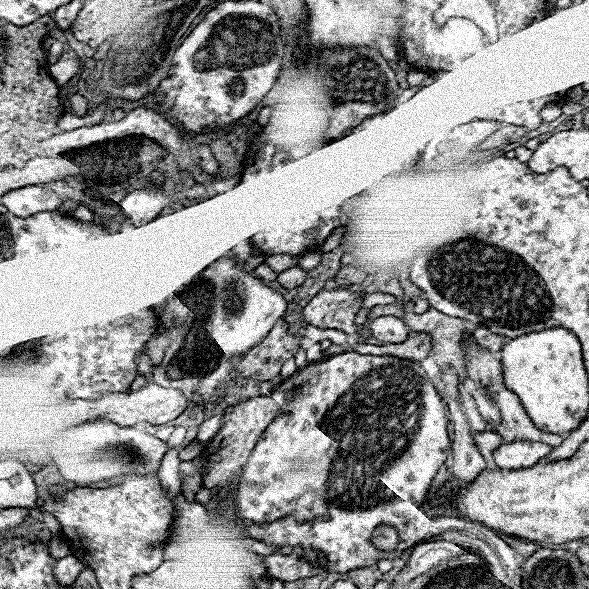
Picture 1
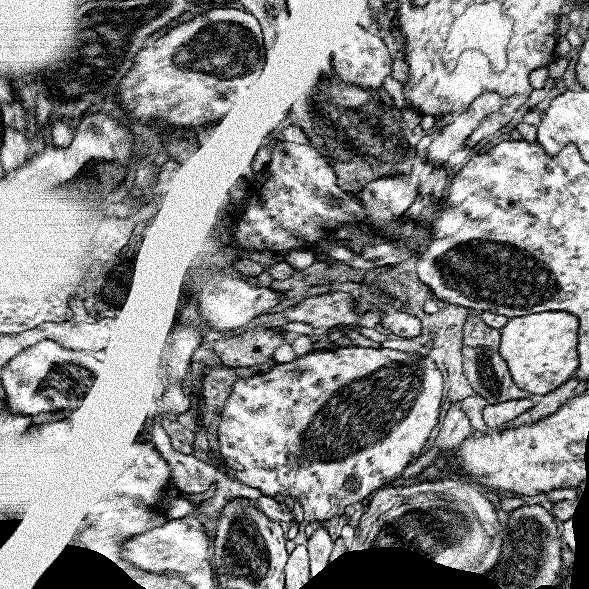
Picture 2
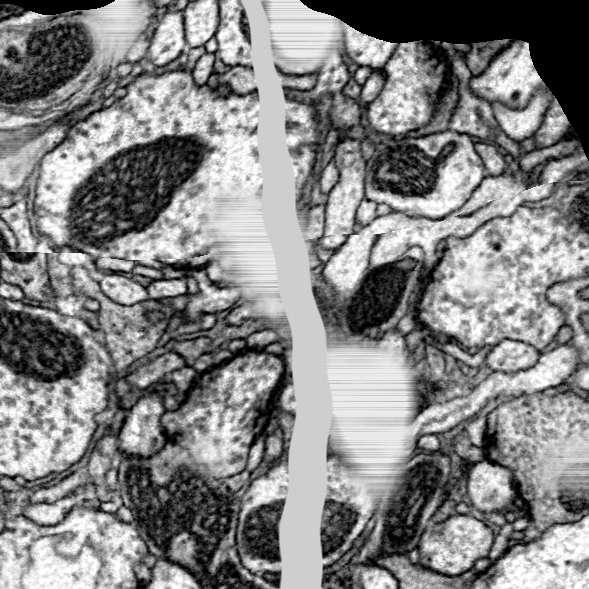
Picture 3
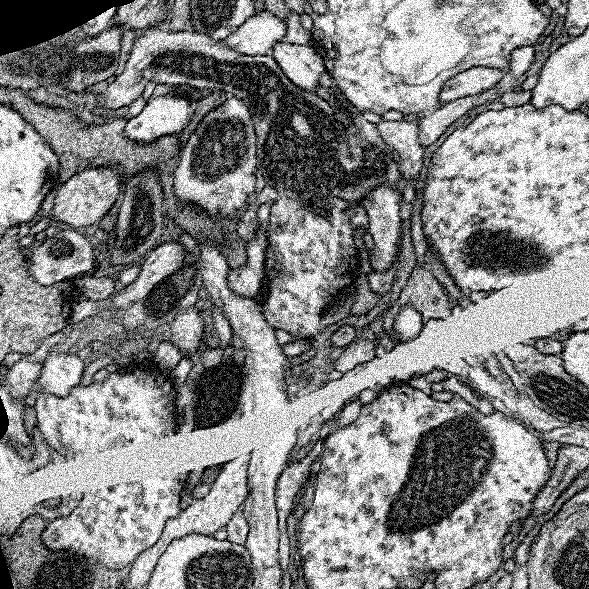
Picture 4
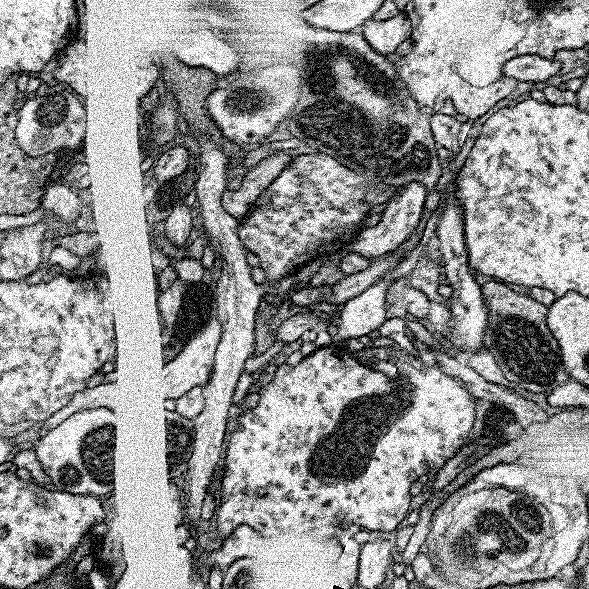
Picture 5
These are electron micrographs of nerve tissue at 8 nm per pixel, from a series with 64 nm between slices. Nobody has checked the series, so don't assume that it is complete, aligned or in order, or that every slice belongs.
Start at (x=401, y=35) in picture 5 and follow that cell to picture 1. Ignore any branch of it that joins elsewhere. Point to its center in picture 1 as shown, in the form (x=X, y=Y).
(x=343, y=14)

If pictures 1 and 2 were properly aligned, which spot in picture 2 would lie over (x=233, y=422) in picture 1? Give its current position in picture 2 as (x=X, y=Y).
(x=200, y=381)

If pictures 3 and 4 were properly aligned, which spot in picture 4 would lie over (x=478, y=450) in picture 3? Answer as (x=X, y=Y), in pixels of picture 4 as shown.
(x=79, y=286)

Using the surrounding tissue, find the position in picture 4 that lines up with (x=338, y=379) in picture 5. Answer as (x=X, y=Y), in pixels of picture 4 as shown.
(x=409, y=415)

